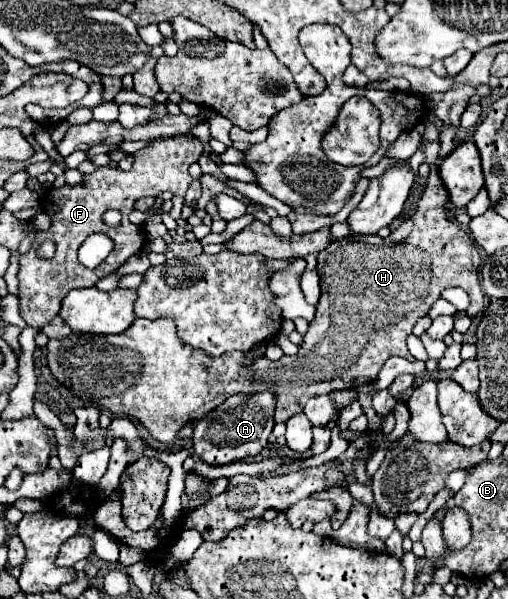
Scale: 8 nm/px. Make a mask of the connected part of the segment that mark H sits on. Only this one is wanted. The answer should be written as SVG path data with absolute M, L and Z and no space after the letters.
M439 161L431 165L427 177L427 187L419 199L417 213L401 223L387 239L379 235L361 235L333 241L319 253L317 273L321 277L321 299L317 303L315 319L305 333L305 341L297 355L281 357L279 361L269 361L267 357L255 359L253 365L243 367L245 353L225 353L219 359L211 359L209 369L205 371L203 353L183 343L177 337L175 323L169 317L159 319L135 319L133 325L119 335L103 333L69 333L63 339L49 339L47 343L47 363L53 377L65 385L75 397L85 405L97 405L111 411L117 417L137 419L155 441L173 445L179 429L189 421L199 421L211 409L219 407L229 395L235 393L259 393L263 389L275 389L277 407L275 421L285 423L295 413L301 413L305 403L315 395L329 395L337 389L357 389L375 381L383 363L393 357L405 357L415 361L407 351L407 337L411 335L413 325L419 317L425 317L431 305L439 299L441 291L447 287L461 287L471 299L467 315L475 317L483 311L483 289L479 285L479 267L481 257L475 245L471 245L469 235L447 219L449 195L439 177Z

